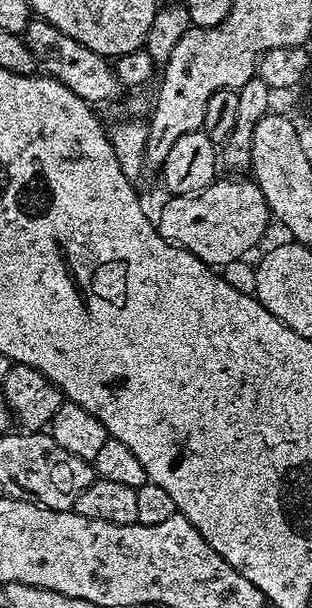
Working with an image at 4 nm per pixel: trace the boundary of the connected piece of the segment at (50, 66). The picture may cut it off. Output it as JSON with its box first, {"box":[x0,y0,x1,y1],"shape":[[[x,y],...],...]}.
{"box":[25,18,124,106],"shape":[[[38,18],[28,19],[25,39],[36,65],[57,82],[69,86],[69,90],[73,90],[73,94],[77,94],[77,98],[81,98],[85,103],[100,106],[99,104],[103,102],[124,95],[123,83],[116,78],[112,61],[89,50],[89,46],[81,46],[77,38],[69,38],[69,34],[61,34],[57,26]]]}

